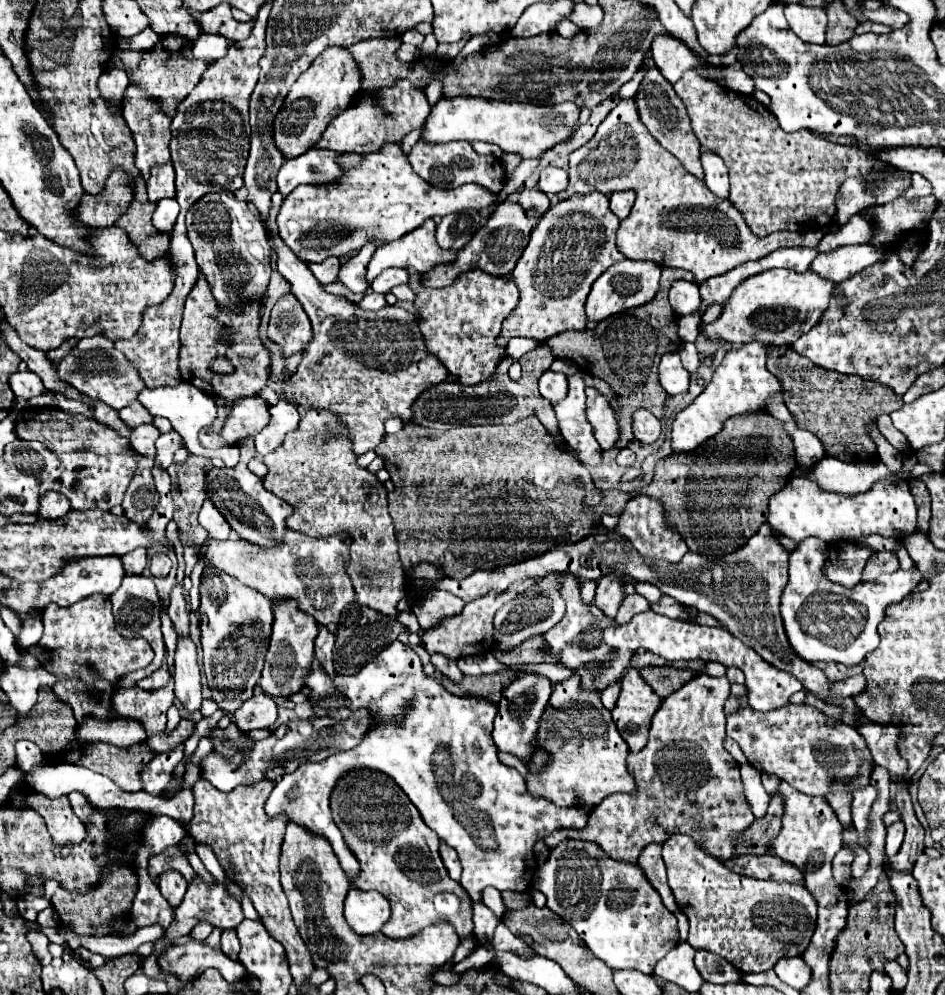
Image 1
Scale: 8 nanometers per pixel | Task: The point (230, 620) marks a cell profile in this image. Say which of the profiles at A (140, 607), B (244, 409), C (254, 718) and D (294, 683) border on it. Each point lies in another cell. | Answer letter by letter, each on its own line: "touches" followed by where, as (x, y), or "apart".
A: apart
B: apart
C: touches (243, 703)
D: touches (266, 646)

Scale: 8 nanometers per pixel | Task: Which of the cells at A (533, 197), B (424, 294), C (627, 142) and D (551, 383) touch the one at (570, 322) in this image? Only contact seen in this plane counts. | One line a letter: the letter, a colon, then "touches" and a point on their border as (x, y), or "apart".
A: touches (547, 211)
B: touches (509, 313)
C: touches (584, 193)
D: apart

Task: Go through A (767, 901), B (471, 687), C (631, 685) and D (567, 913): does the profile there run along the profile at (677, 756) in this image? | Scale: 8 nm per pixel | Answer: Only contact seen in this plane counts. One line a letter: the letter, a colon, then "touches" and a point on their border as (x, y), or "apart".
A: touches (696, 844)
B: apart
C: touches (648, 728)
D: touches (597, 846)

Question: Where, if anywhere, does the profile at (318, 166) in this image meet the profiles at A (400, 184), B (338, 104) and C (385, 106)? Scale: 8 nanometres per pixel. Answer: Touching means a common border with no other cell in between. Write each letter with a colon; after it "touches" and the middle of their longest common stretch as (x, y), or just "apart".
A: touches (320, 183)
B: touches (300, 154)
C: touches (326, 148)

